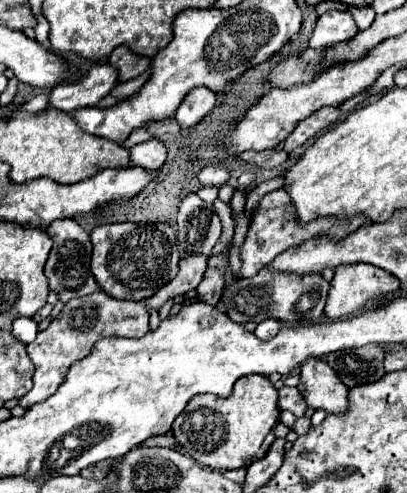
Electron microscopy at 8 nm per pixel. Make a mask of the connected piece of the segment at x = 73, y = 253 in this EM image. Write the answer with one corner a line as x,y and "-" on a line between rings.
53,220
47,226
47,234
53,240
53,248
49,252
49,258
45,262
45,276
49,280
49,288
59,296
63,304
67,304
71,298
81,298
91,292
97,292
99,286
89,270
91,262
91,240
89,234
75,222
75,220

